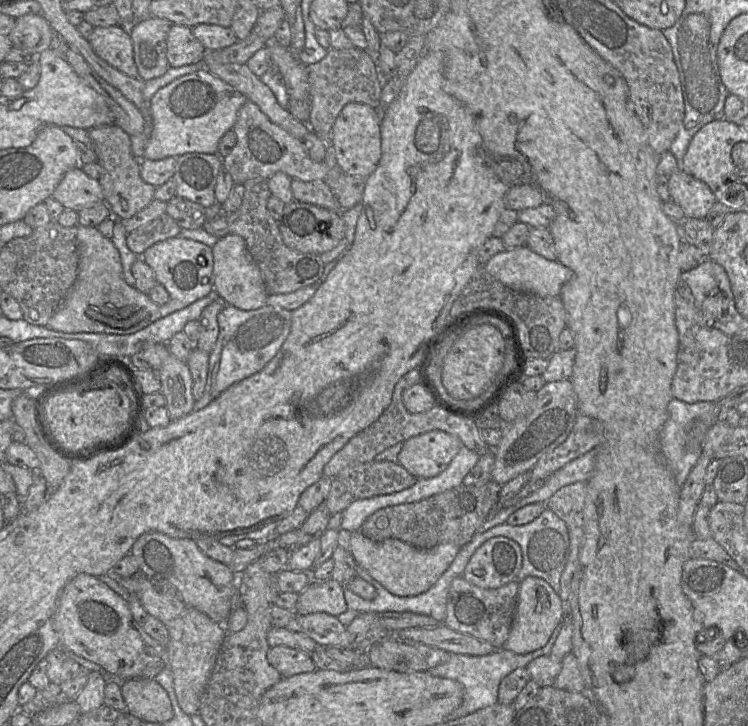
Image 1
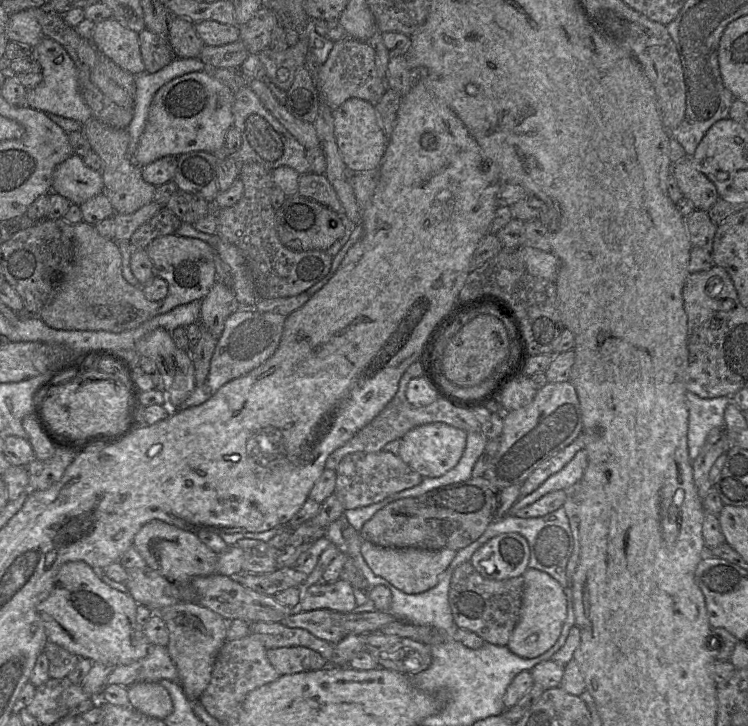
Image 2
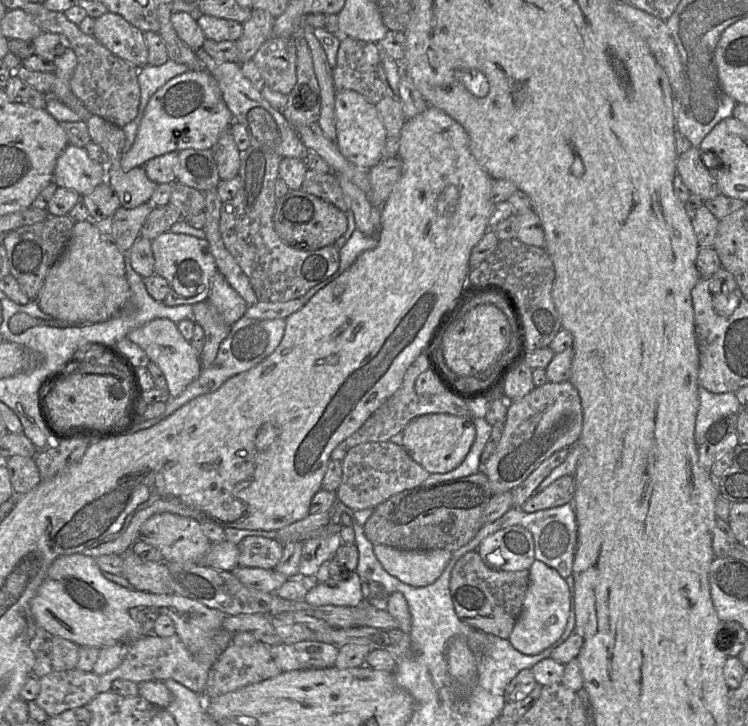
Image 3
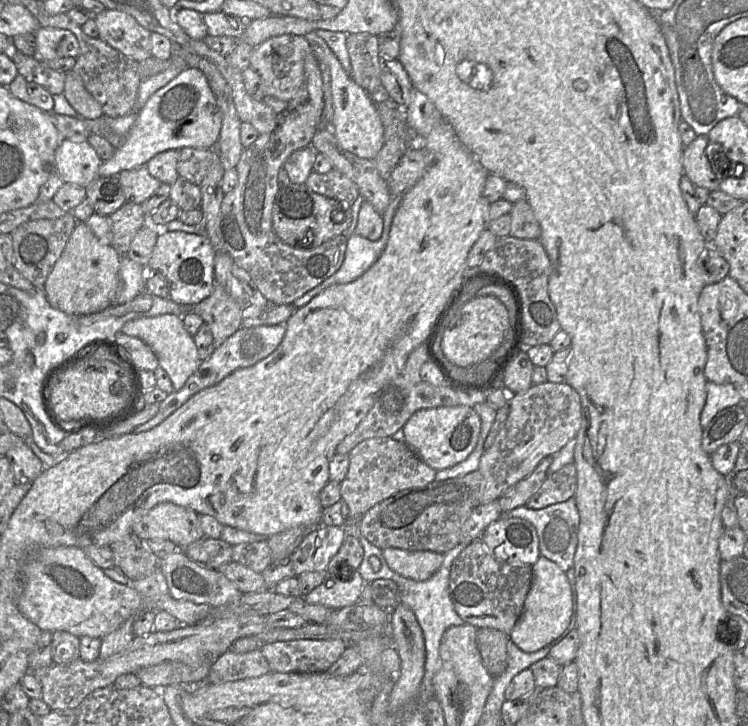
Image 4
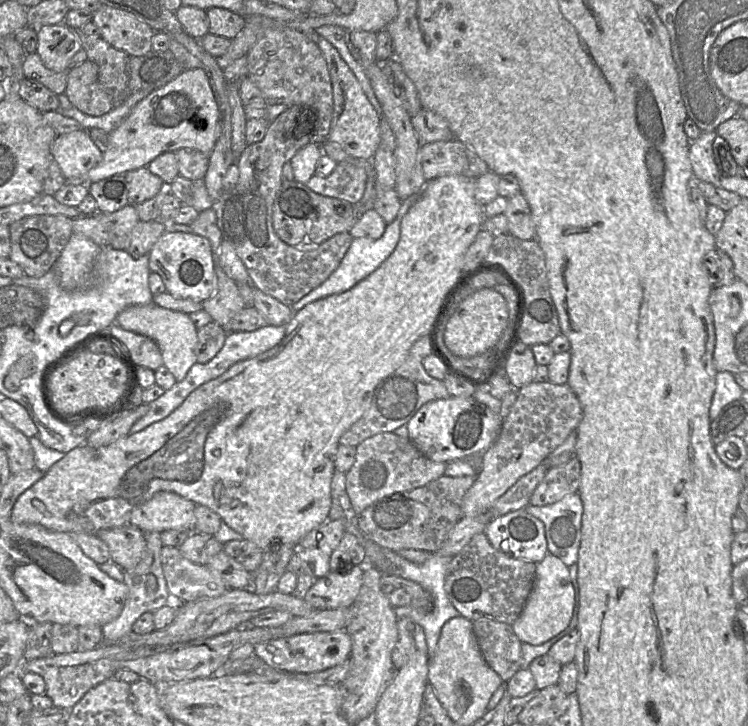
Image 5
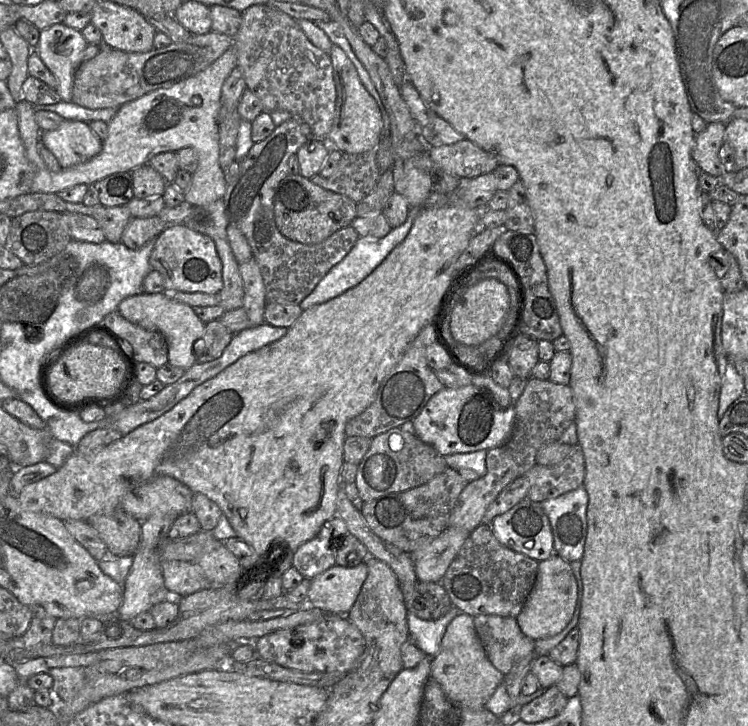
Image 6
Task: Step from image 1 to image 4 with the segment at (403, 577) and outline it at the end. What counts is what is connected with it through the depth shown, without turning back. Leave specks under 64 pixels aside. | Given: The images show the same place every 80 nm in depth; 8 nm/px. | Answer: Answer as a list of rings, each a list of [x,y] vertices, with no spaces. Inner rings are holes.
[[[393,547],[383,549],[382,553],[390,569],[415,581],[429,579],[441,566],[444,557],[433,551],[409,551]]]

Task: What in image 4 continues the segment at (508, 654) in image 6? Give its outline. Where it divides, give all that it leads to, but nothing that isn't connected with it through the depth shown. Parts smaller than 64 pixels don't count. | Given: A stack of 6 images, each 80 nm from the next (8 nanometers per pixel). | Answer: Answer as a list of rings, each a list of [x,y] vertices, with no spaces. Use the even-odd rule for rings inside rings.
[[[478,628],[476,642],[483,665],[496,677],[502,674],[508,664],[507,643],[509,635],[492,628]]]

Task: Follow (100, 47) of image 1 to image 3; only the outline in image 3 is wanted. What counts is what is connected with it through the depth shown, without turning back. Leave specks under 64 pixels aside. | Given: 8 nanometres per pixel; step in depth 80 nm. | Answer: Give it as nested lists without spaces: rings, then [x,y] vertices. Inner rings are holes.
[[[107,11],[96,18],[94,37],[114,55],[137,68],[149,65],[144,32],[119,14]]]

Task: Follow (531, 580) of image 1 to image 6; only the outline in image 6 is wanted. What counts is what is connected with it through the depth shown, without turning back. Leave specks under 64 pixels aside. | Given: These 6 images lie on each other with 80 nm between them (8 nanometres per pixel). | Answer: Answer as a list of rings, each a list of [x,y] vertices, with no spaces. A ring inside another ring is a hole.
[[[559,555],[540,561],[535,583],[516,617],[521,631],[533,640],[546,639],[561,632],[570,622],[577,601],[577,582],[570,563]]]

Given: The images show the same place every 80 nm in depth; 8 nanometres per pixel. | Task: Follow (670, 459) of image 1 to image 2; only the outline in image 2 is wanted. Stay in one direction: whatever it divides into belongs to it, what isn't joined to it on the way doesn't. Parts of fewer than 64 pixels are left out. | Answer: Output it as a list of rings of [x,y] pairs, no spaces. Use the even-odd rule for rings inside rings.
[[[690,392],[686,396],[689,409],[688,449],[693,461],[700,454],[711,430],[725,428],[724,412],[732,401],[728,396],[708,399]]]

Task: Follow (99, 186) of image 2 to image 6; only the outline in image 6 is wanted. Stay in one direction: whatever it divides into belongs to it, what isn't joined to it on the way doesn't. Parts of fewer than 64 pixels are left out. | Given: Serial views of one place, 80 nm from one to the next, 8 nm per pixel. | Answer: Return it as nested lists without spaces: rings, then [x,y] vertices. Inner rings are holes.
[[[64,120],[57,129],[43,131],[41,141],[56,157],[62,169],[70,168],[90,160],[100,153],[103,143],[90,129],[89,123],[75,120]]]

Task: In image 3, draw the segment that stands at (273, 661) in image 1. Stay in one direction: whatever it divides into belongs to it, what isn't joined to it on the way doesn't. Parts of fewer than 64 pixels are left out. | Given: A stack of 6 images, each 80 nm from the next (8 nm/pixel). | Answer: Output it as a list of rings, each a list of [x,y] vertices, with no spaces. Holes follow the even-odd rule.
[[[301,641],[269,647],[272,659],[285,671],[321,669],[334,666],[339,647],[319,641]]]

